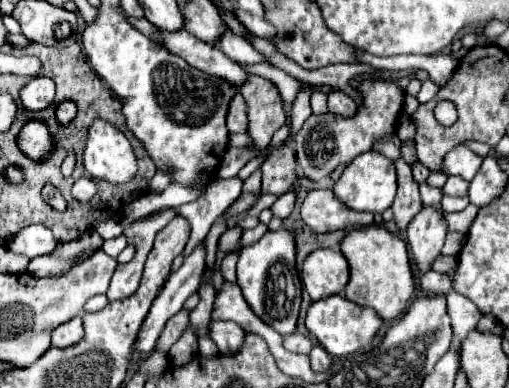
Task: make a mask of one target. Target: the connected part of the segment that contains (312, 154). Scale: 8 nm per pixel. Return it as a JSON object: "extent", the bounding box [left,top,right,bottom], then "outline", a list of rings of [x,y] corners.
{"extent":[296,78,404,182],"outline":[[[380,78],[366,80],[358,90],[364,96],[364,108],[360,108],[354,118],[344,120],[342,116],[330,116],[330,112],[322,116],[312,114],[296,134],[296,158],[300,172],[306,178],[318,182],[320,178],[328,176],[338,164],[348,164],[354,160],[354,156],[372,150],[376,138],[388,136],[396,130],[398,116],[404,108],[404,92],[394,82]]]}

